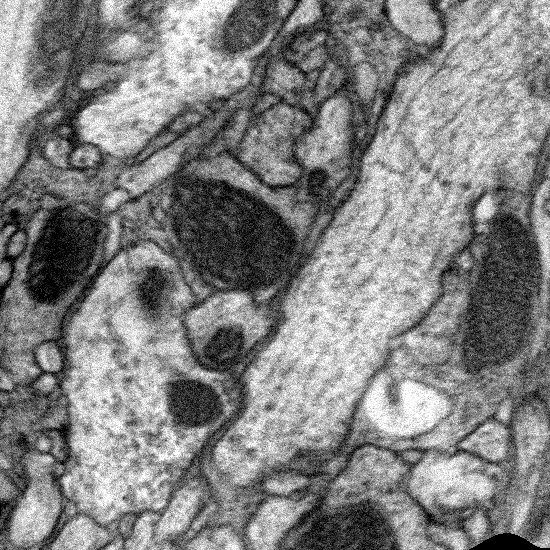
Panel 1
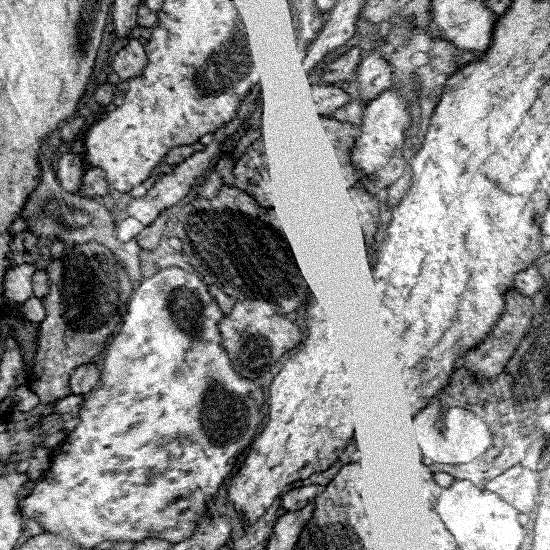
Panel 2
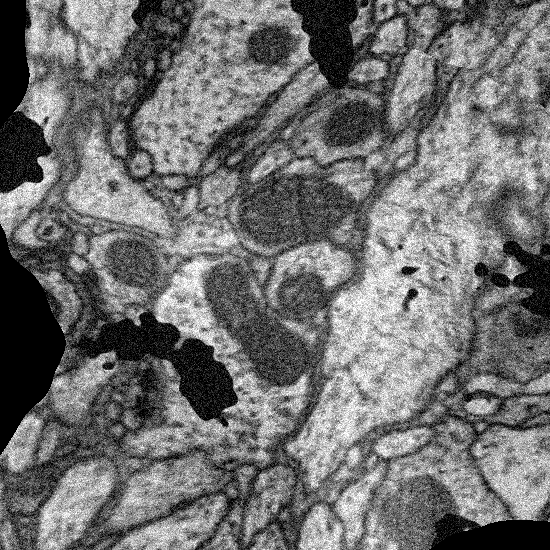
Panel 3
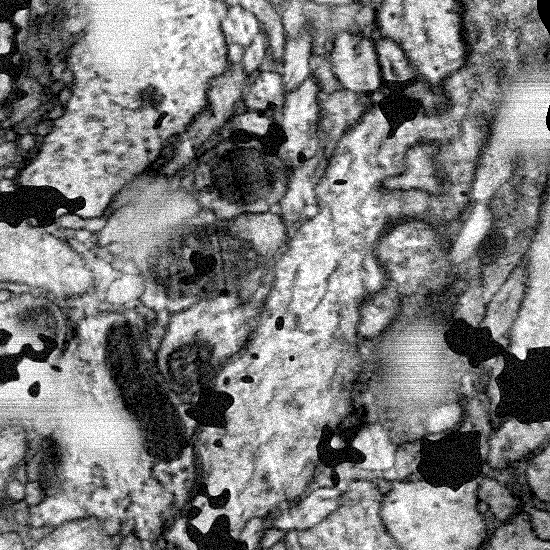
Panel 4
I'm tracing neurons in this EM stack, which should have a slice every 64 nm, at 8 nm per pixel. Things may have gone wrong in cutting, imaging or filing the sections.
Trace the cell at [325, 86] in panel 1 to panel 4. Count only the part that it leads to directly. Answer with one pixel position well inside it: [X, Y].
[296, 67]

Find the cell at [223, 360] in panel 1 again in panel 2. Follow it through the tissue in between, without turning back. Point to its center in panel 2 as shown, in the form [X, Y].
[258, 334]

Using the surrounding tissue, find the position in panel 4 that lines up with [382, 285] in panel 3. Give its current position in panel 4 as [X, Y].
[270, 351]

